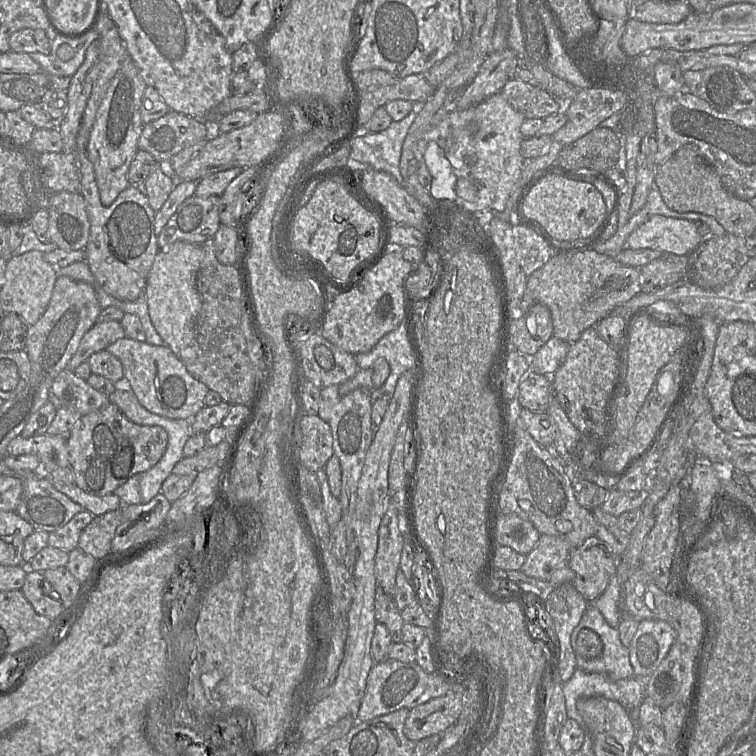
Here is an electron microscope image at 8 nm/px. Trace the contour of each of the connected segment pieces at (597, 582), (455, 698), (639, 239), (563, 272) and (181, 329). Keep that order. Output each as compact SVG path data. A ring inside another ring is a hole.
M597 536L587 538L584 543L572 549L568 566L574 571L575 577L572 585L588 601L594 602L606 590L609 580L616 575L618 559Z
M450 689L445 695L432 698L410 709L404 723L405 736L417 742L427 736L443 733L454 724L462 711L462 693Z
M653 215L627 238L631 249L653 249L687 256L701 243L693 221Z
M588 249L577 253L553 254L544 266L528 277L524 296L520 302L520 309L526 313L532 305L544 304L551 313L553 336L573 344L586 329L596 326L600 320L614 312L617 307L623 306L640 292L639 269L625 266L610 256L598 253L594 249Z
M176 241L168 248L160 249L152 264L145 286L145 294L152 323L167 346L178 357L180 357L180 353L185 348L194 344L195 324L202 308L200 294L197 289L197 275L202 260L202 244Z

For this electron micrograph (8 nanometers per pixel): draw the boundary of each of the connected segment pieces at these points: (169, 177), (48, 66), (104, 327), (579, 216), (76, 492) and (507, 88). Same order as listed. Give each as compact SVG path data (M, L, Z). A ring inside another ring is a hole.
M157 162L145 184L149 204L157 212L162 208L176 184L171 162Z
M96 27L88 34L78 38L52 35L50 54L30 54L31 58L41 66L42 72L28 75L29 79L40 87L49 88L50 76L72 78L83 64L88 47L98 38Z
M119 321L95 323L83 336L76 353L69 362L68 369L75 369L89 357L101 350L105 350L115 341L125 338L126 334Z
M549 175L535 185L522 205L522 219L543 232L559 247L592 240L603 225L607 210L605 196L588 182L577 182L559 175Z
M52 482L52 484L59 492L79 504L84 510L91 512L93 516L121 509L124 506L121 499L115 494L95 496L81 490L76 484L66 485L62 482Z
M515 78L506 82L501 94L525 119L545 119L563 109L563 103L546 90Z

